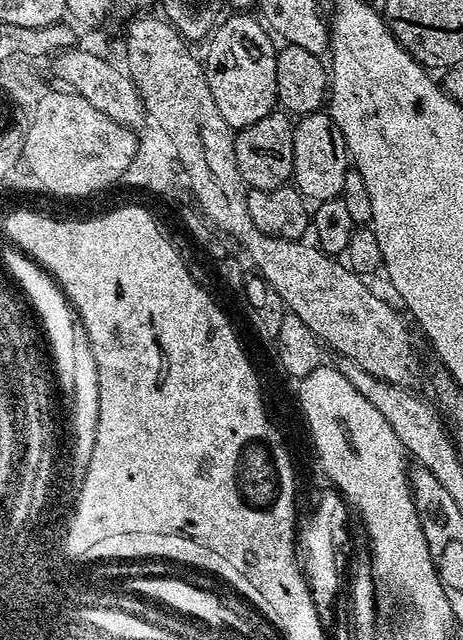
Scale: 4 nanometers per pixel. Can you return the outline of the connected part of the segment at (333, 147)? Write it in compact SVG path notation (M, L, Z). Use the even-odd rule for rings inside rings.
M324 111L305 113L295 122L292 134L294 135L292 181L295 188L312 203L341 196L343 183L350 170L350 158L346 143L342 139L342 131L338 131L332 116Z

